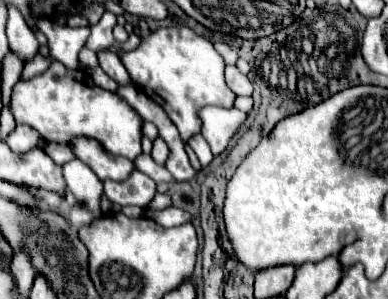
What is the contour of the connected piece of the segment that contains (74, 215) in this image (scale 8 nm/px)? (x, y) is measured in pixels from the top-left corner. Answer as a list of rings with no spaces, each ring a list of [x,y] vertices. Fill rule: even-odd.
[[[75,159],[71,163],[65,163],[63,179],[67,189],[83,203],[83,207],[73,207],[69,213],[69,221],[73,223],[73,227],[81,227],[97,217],[103,217],[103,211],[99,209],[103,183],[91,169],[87,169],[85,163]]]

